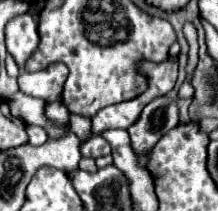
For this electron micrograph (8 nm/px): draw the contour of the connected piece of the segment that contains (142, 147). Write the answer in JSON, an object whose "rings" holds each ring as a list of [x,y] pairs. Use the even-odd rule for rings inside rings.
{"rings":[[[160,96],[152,100],[148,106],[144,106],[138,122],[132,124],[132,128],[128,128],[132,148],[138,154],[142,168],[146,166],[144,154],[152,148],[152,144],[156,144],[162,138],[162,134],[166,134],[178,122],[178,104],[168,96]]]}

